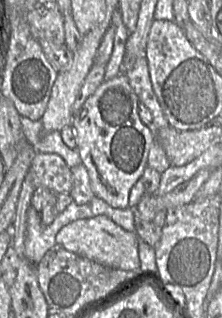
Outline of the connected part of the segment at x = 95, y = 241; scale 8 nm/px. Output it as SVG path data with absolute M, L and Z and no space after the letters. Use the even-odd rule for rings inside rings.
M104 215L78 219L62 227L55 237L56 243L66 250L108 267L120 270L140 270L139 238Z

